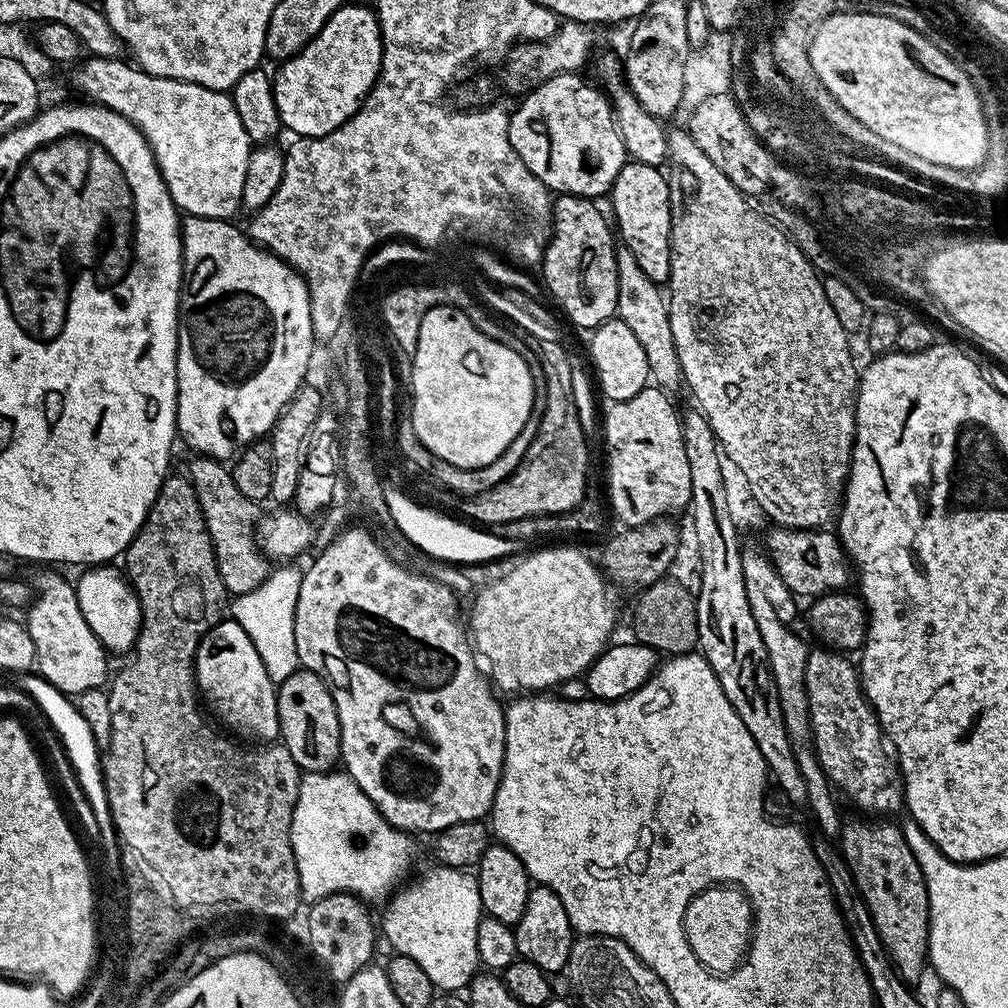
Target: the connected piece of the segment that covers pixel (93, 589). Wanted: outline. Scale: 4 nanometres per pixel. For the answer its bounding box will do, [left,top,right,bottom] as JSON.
[75,566,140,653]

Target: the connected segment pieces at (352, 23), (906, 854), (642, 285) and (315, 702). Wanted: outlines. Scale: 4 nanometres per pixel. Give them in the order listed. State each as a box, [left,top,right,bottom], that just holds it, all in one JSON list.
[[272,2,383,138],[838,818,930,986],[616,246,684,394],[276,666,341,772]]

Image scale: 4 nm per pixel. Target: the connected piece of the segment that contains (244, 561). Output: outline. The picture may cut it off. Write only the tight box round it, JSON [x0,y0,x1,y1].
[186,454,270,597]

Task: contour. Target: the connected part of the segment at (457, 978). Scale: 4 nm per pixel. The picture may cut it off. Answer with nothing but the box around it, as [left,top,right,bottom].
[380,865,484,994]

